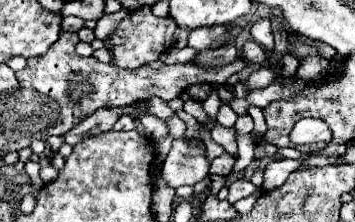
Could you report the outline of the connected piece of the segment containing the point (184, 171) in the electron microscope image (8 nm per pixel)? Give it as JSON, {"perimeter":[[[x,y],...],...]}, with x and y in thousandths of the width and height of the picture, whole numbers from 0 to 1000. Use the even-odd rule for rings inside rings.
{"perimeter":[[[490,631],[456,739],[456,802],[479,847],[546,838],[589,788],[592,734],[575,712],[569,658],[530,658],[518,631]]]}

